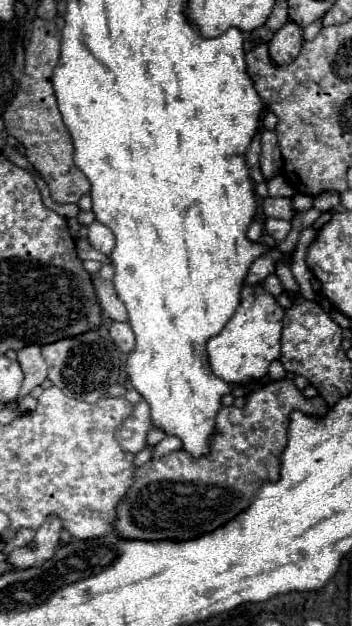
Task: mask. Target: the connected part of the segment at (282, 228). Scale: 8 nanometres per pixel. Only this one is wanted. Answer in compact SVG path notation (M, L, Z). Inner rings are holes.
M266 219L264 227L276 241L282 241L288 235L288 231L292 229L290 221L284 221L284 219Z

